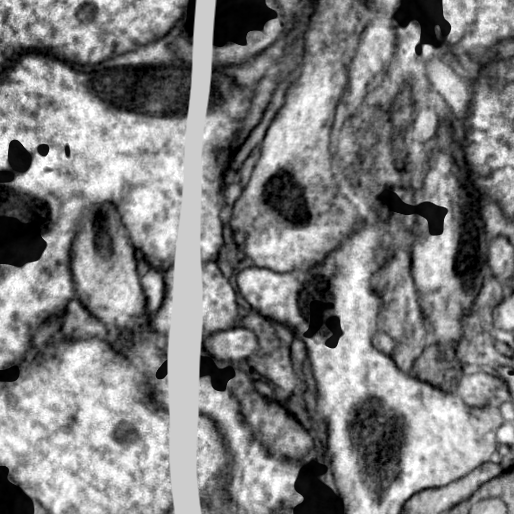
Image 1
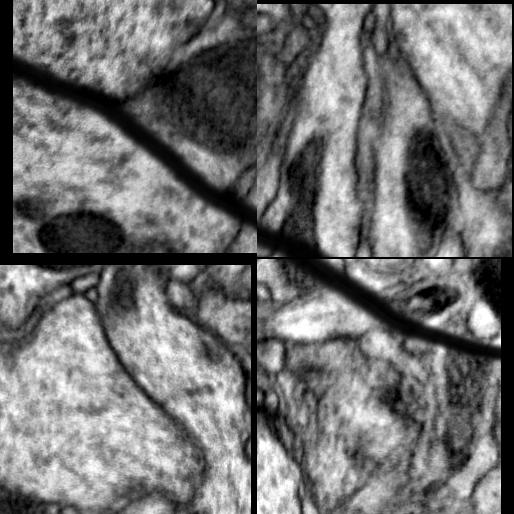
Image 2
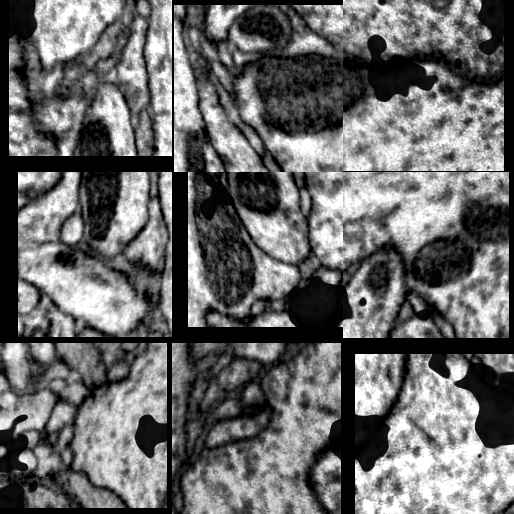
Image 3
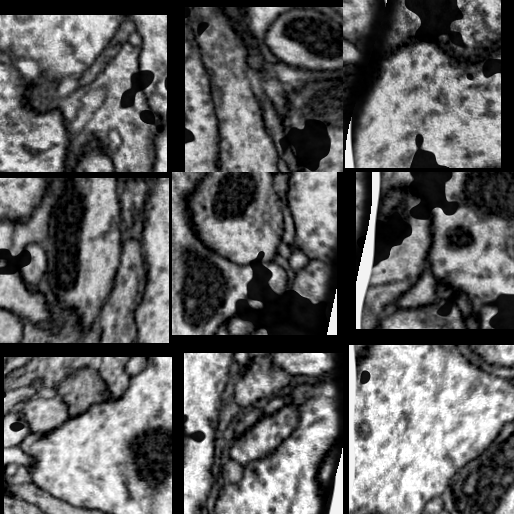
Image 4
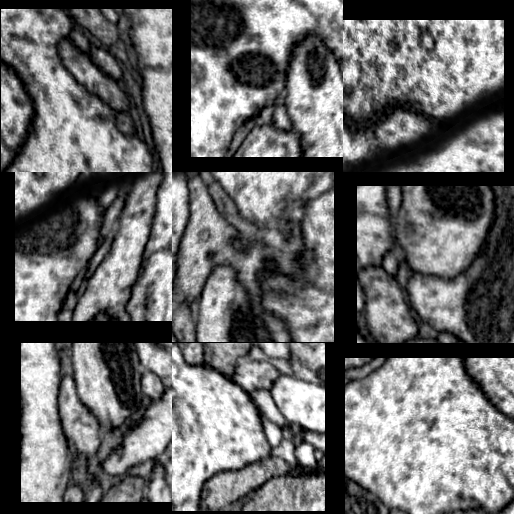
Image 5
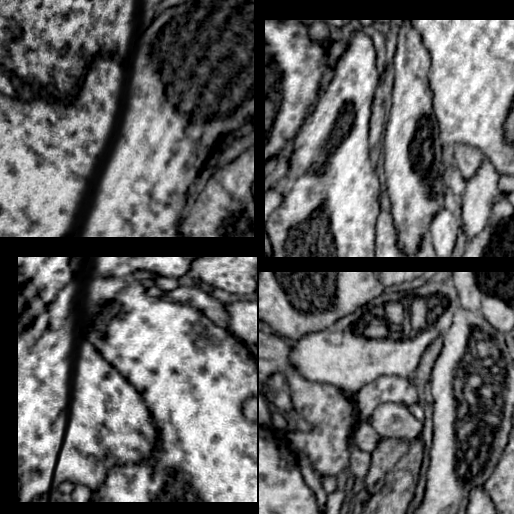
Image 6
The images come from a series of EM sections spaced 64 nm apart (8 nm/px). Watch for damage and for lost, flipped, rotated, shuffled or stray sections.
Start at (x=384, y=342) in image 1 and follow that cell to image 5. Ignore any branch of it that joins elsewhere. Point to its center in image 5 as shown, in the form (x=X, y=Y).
(x=73, y=496)

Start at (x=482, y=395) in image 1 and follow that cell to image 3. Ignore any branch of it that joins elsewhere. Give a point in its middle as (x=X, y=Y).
(x=75, y=392)

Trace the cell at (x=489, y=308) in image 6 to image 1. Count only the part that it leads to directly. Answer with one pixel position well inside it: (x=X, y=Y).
(x=510, y=315)

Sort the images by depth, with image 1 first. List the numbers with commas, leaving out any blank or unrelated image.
1, 4, 5, 3, 2, 6

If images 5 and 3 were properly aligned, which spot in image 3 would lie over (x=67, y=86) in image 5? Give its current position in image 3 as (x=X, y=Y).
(x=263, y=446)

